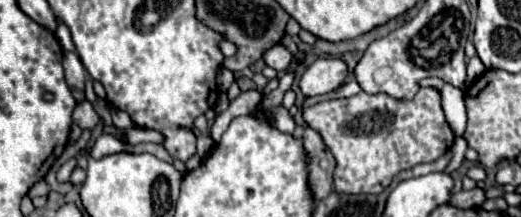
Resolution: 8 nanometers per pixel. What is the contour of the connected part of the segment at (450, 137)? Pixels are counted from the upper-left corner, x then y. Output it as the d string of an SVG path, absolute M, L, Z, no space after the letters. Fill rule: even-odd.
M433 87L419 89L419 95L415 95L411 101L395 101L393 97L387 97L387 93L369 95L361 91L349 99L319 101L307 107L303 117L309 127L323 135L323 141L337 159L335 191L339 193L381 193L399 171L439 159L455 141L455 135L441 109L441 95Z

